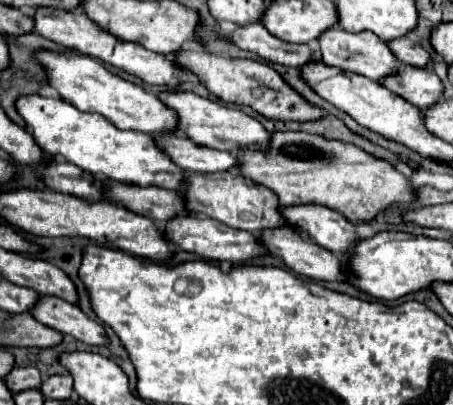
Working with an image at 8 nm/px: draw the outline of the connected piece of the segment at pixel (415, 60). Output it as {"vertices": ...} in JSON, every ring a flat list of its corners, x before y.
{"vertices":[[400,36,400,40,392,40,392,44,388,44,388,48,392,48,392,52,396,52,396,58,402,64,424,68,430,62,428,52,422,46,410,42,406,36]]}

